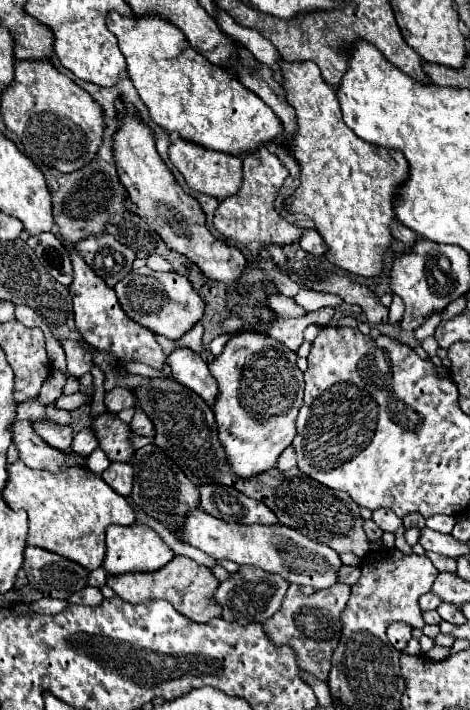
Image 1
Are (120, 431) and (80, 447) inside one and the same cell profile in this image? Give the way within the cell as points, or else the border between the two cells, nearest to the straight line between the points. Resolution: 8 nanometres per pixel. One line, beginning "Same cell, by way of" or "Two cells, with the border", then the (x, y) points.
Two cells, with the border (89, 427), (92, 428), (92, 430), (95, 432), (96, 438), (99, 442), (99, 447)

